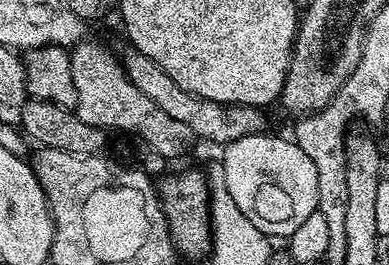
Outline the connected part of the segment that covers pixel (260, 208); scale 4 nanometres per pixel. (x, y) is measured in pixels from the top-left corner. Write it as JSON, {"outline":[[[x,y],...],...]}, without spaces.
{"outline":[[[262,132],[260,134],[252,134],[251,136],[243,136],[239,140],[228,143],[224,147],[225,155],[219,158],[219,165],[223,168],[223,176],[225,177],[225,187],[227,192],[231,192],[231,200],[235,200],[235,204],[239,204],[239,212],[243,212],[243,216],[247,216],[247,220],[251,220],[251,224],[255,224],[255,228],[259,228],[259,232],[268,234],[274,239],[288,239],[291,232],[295,232],[295,228],[299,228],[299,224],[303,224],[303,220],[307,220],[307,216],[317,213],[317,197],[319,196],[319,179],[315,177],[315,164],[303,153],[303,148],[299,148],[297,143],[288,137],[276,138],[270,132]]]}

